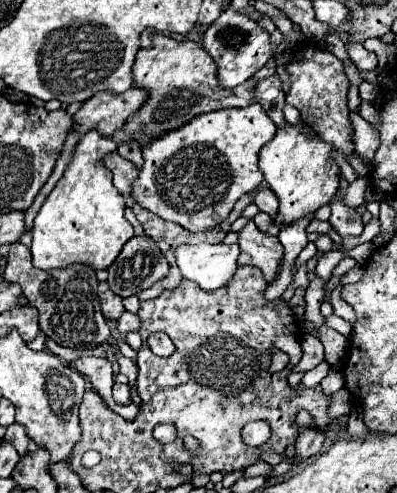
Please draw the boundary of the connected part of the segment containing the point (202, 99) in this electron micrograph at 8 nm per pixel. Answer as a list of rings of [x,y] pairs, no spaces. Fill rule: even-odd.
[[[152,33],[152,47],[150,49],[140,49],[136,55],[134,63],[134,85],[148,89],[148,103],[132,117],[126,121],[126,125],[112,135],[112,139],[120,145],[128,139],[136,139],[138,143],[144,143],[152,137],[158,137],[160,133],[166,133],[168,129],[176,129],[190,119],[194,119],[200,113],[216,111],[216,109],[226,109],[226,107],[246,107],[250,103],[262,103],[270,119],[276,123],[276,127],[286,127],[284,119],[284,91],[278,75],[266,79],[266,81],[256,81],[248,79],[244,85],[238,85],[234,89],[224,89],[216,81],[216,65],[210,53],[200,47],[198,43],[186,39],[186,41],[176,41],[172,37]],[[140,129],[146,131],[146,137],[140,137]]]

